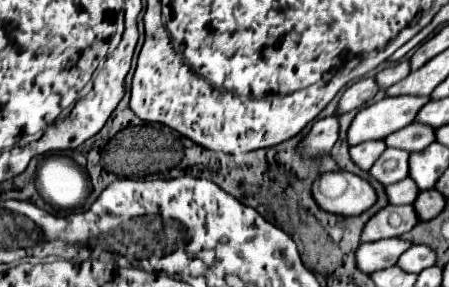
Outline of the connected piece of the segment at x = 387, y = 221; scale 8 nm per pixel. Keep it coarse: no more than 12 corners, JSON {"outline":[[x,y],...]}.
{"outline":[[388,205],[362,241],[400,237],[418,223],[414,205]]}

